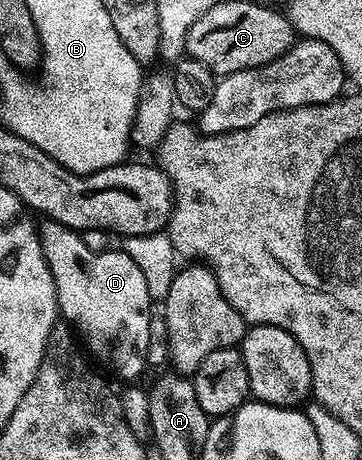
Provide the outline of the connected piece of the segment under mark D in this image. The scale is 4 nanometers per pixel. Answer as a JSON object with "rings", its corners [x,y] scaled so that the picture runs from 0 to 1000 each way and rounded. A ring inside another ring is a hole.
{"rings":[[[138,476],[119,485],[105,496],[110,533],[149,604],[163,685],[224,733],[232,728],[254,739],[240,763],[257,776],[265,772],[293,798],[312,800],[337,824],[354,826],[343,830],[373,828],[365,824],[398,809],[398,772],[420,739],[425,654],[406,637],[392,587],[340,543],[262,548],[202,496]]]}

